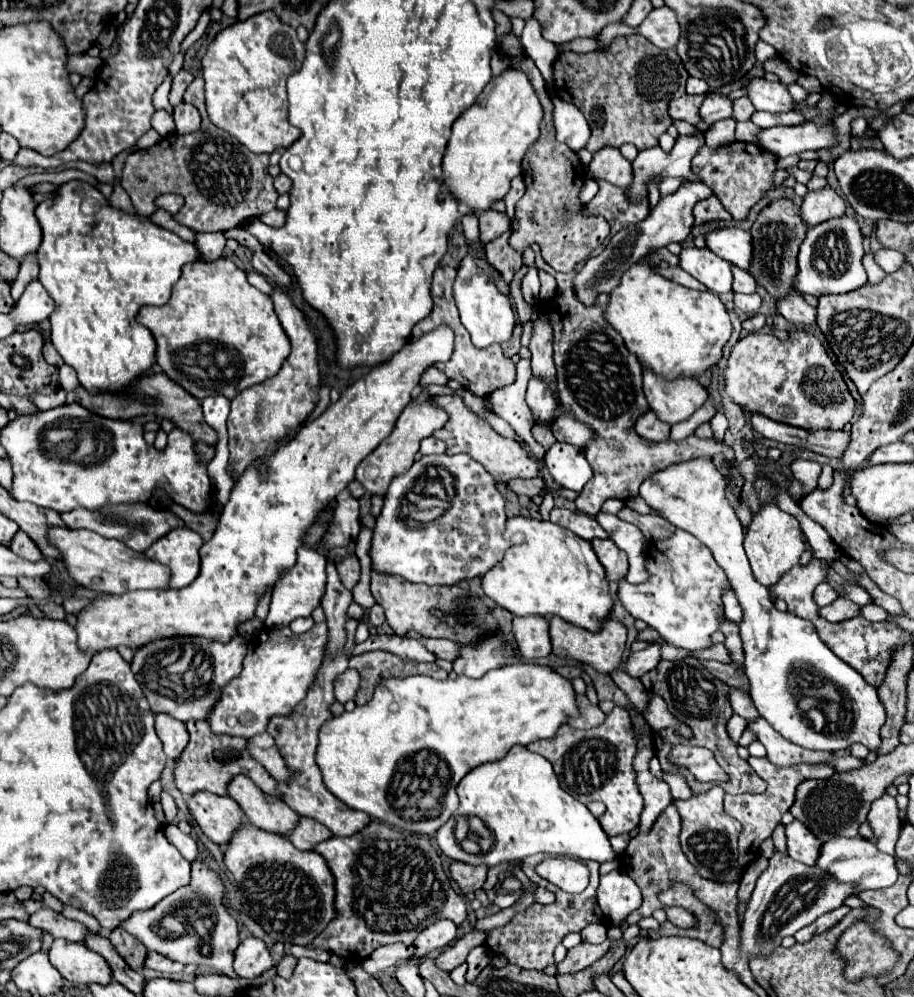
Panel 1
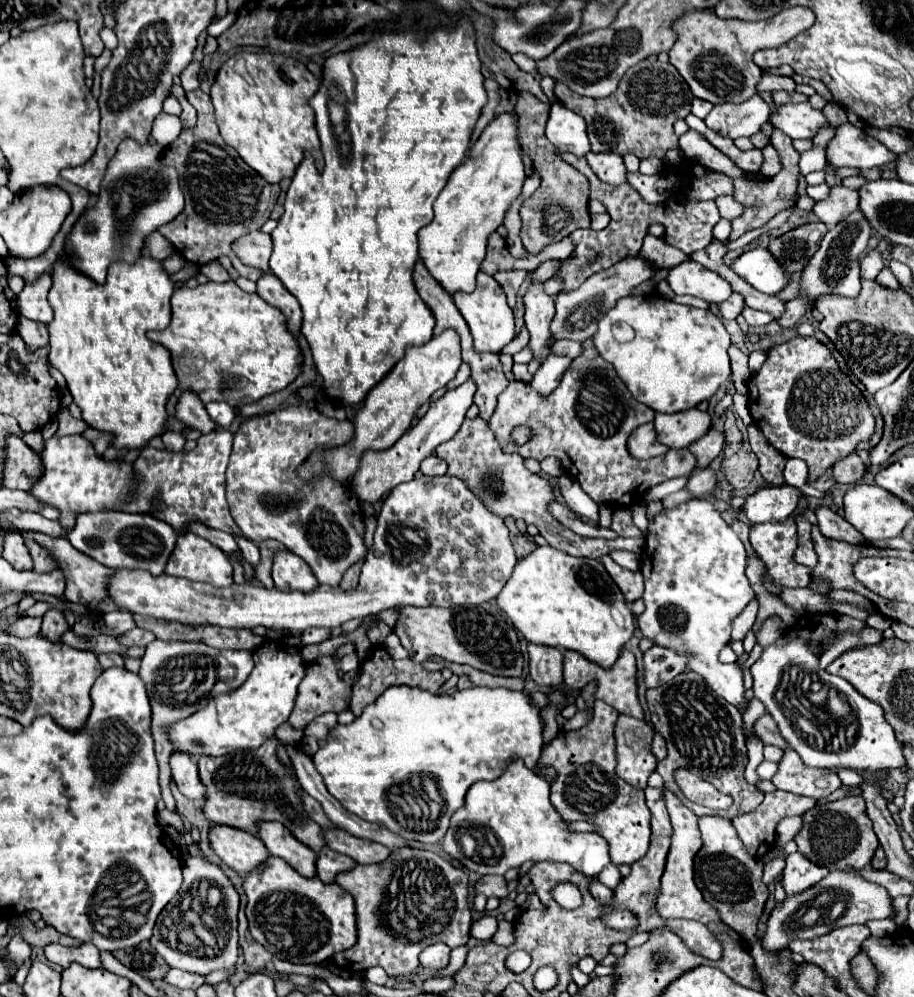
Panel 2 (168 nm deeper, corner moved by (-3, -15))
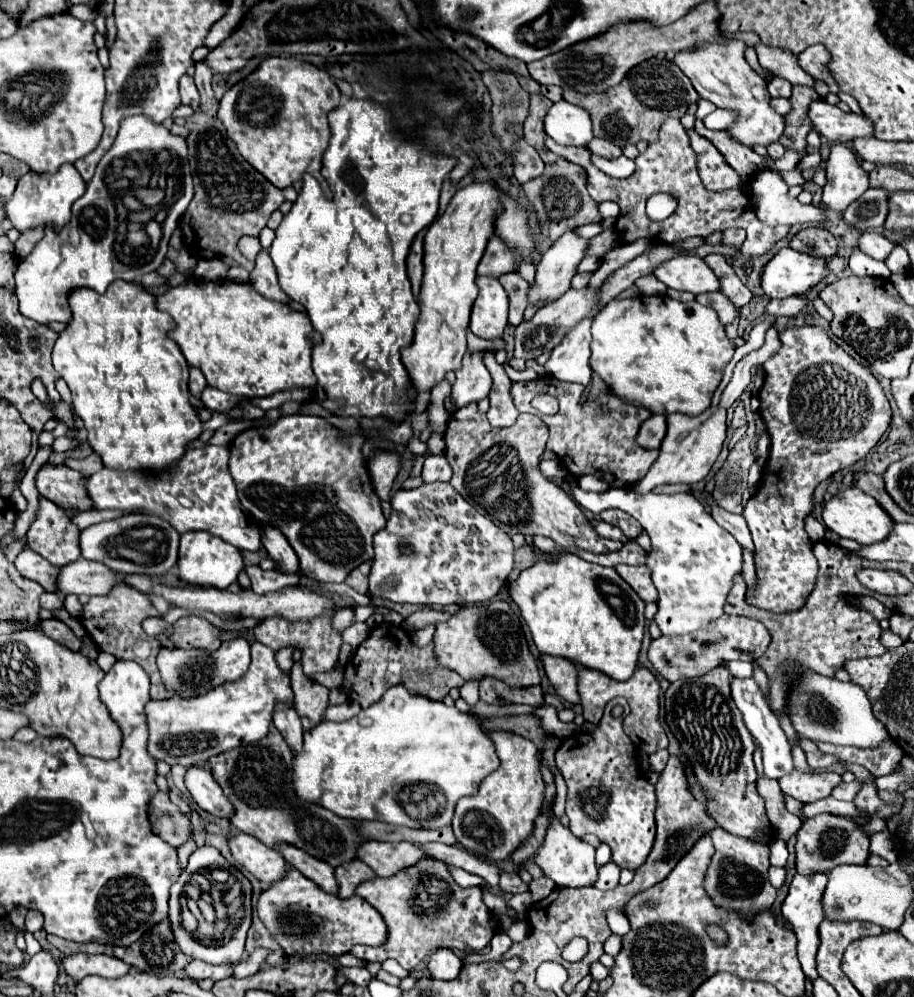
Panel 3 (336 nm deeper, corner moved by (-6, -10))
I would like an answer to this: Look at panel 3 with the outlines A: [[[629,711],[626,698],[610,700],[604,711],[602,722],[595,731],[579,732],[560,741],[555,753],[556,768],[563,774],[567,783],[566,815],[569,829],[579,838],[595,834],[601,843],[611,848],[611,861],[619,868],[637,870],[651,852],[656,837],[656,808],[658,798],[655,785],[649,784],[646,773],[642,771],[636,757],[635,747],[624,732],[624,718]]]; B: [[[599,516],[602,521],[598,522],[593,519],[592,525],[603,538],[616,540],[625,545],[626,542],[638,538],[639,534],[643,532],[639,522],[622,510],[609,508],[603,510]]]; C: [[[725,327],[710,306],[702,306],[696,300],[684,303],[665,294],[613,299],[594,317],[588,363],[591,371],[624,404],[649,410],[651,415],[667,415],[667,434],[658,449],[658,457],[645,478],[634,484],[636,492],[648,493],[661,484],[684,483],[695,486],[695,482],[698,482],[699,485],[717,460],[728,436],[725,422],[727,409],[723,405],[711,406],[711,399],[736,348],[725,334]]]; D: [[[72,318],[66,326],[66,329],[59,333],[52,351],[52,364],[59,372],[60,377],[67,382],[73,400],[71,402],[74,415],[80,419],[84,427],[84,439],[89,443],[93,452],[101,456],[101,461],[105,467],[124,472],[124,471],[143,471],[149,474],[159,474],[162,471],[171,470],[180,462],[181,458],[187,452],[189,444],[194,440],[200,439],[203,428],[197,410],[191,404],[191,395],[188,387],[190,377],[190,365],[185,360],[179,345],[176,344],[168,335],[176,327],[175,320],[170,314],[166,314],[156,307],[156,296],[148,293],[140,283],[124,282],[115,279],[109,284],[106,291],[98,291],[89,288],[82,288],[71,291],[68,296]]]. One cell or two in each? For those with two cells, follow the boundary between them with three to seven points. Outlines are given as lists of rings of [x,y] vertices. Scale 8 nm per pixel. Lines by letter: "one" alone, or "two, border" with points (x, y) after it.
A: one
B: two, border (602, 521), (604, 520), (616, 525), (630, 540)
C: two, border (710, 406), (697, 416), (688, 416), (677, 412), (667, 415)
D: one

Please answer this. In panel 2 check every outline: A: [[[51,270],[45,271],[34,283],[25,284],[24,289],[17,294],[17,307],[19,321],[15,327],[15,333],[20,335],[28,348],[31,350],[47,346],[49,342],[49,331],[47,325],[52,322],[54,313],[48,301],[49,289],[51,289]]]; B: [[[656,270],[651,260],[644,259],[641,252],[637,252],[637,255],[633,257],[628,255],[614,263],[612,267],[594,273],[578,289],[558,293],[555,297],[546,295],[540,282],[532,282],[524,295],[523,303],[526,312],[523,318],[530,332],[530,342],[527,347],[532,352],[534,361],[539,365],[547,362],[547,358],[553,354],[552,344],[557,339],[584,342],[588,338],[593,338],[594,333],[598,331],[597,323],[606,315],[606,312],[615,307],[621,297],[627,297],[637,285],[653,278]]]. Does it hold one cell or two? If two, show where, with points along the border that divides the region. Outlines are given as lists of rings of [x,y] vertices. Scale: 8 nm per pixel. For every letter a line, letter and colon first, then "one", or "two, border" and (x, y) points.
A: two, border (19, 314), (21, 313), (31, 320), (42, 322), (46, 326)
B: two, border (554, 297), (554, 313), (549, 327), (555, 339)

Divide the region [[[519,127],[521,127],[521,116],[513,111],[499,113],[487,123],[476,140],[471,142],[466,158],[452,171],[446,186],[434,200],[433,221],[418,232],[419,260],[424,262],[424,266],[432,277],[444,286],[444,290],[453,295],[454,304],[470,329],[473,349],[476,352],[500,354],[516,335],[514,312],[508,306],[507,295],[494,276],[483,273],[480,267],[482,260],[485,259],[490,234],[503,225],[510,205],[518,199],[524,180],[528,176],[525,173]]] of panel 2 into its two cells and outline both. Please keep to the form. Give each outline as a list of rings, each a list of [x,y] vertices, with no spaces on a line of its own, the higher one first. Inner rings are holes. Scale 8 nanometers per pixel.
[[[513,111],[499,113],[487,123],[476,140],[471,142],[466,158],[452,171],[446,186],[434,200],[433,221],[418,232],[419,260],[424,262],[432,277],[440,282],[450,295],[456,291],[471,293],[476,288],[477,274],[481,270],[482,260],[485,259],[489,236],[503,225],[502,222],[510,205],[518,199],[522,191],[522,185],[528,175],[525,173],[519,127],[521,127],[521,116]]]
[[[483,273],[477,274],[476,288],[471,293],[456,291],[453,293],[453,301],[458,311],[468,325],[473,340],[473,349],[476,352],[500,354],[500,352],[515,337],[514,312],[507,303],[507,295],[494,276]]]

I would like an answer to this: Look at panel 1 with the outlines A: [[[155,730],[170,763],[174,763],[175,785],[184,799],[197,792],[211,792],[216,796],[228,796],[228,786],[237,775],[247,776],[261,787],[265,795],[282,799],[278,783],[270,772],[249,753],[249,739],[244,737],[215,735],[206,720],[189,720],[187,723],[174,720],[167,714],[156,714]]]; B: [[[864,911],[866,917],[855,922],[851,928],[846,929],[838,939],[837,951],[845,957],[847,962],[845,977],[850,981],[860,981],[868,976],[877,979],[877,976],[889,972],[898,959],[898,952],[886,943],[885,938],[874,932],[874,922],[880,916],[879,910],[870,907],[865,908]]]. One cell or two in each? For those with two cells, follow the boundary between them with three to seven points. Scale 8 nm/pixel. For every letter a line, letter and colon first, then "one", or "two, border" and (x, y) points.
A: two, border (186, 723), (185, 729), (189, 739), (184, 750), (173, 762)
B: one

